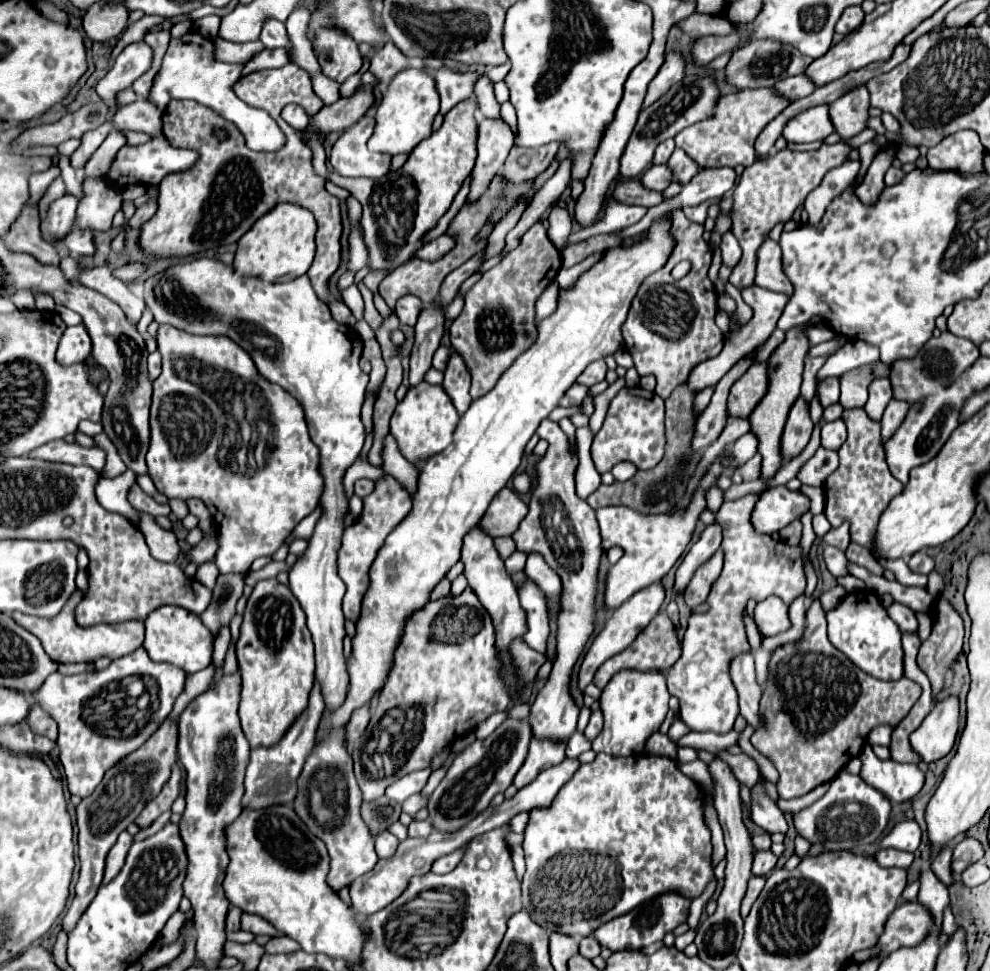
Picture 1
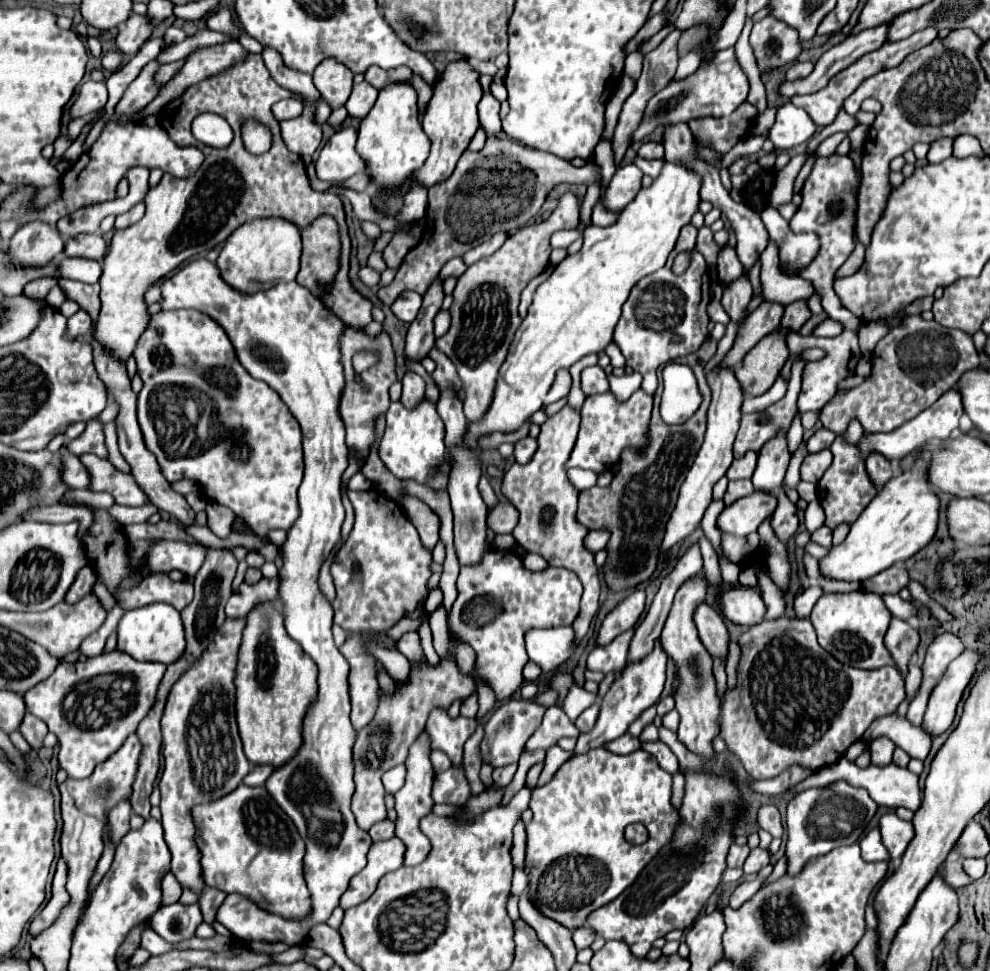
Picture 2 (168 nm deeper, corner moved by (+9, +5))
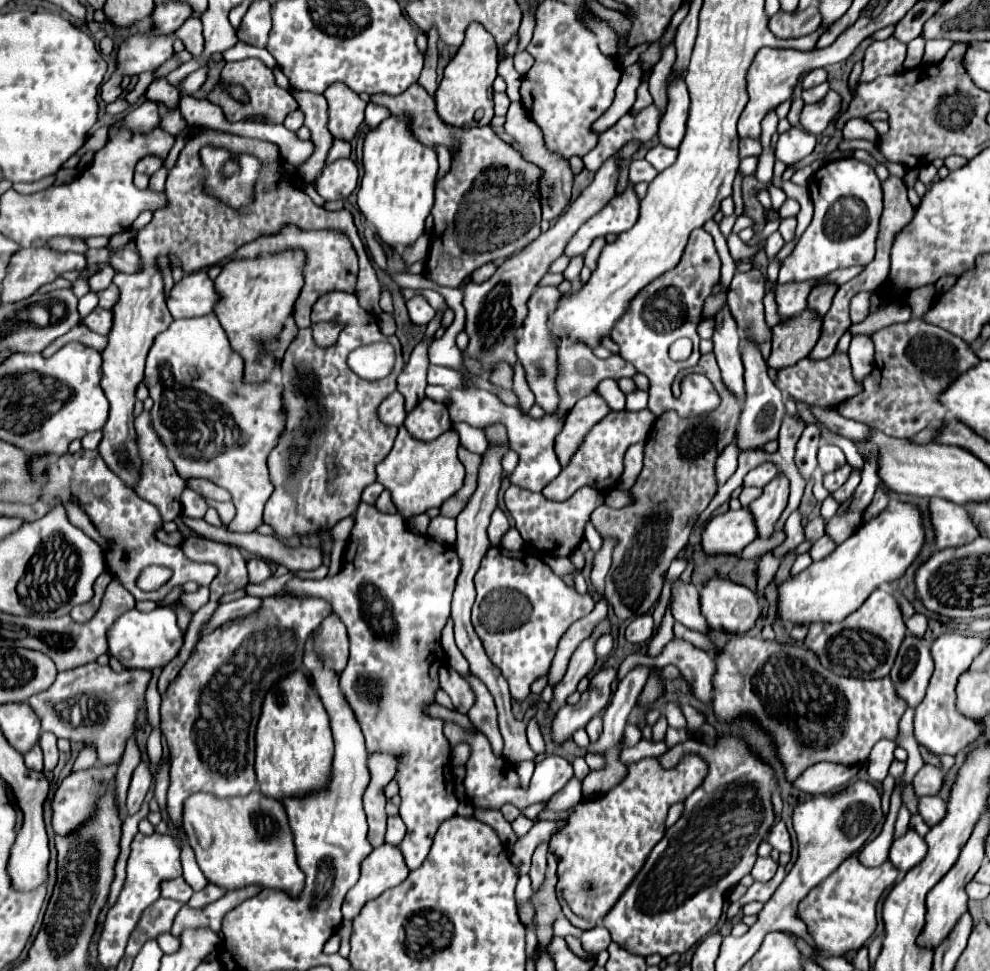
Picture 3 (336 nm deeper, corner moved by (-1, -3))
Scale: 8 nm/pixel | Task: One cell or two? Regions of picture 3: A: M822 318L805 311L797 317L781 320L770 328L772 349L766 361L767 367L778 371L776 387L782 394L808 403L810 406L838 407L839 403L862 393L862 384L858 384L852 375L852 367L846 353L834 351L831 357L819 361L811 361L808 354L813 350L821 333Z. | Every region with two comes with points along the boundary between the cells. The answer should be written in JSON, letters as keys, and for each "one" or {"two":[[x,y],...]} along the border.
{"A":{"two":[[807,358],[805,357],[778,371]]}}

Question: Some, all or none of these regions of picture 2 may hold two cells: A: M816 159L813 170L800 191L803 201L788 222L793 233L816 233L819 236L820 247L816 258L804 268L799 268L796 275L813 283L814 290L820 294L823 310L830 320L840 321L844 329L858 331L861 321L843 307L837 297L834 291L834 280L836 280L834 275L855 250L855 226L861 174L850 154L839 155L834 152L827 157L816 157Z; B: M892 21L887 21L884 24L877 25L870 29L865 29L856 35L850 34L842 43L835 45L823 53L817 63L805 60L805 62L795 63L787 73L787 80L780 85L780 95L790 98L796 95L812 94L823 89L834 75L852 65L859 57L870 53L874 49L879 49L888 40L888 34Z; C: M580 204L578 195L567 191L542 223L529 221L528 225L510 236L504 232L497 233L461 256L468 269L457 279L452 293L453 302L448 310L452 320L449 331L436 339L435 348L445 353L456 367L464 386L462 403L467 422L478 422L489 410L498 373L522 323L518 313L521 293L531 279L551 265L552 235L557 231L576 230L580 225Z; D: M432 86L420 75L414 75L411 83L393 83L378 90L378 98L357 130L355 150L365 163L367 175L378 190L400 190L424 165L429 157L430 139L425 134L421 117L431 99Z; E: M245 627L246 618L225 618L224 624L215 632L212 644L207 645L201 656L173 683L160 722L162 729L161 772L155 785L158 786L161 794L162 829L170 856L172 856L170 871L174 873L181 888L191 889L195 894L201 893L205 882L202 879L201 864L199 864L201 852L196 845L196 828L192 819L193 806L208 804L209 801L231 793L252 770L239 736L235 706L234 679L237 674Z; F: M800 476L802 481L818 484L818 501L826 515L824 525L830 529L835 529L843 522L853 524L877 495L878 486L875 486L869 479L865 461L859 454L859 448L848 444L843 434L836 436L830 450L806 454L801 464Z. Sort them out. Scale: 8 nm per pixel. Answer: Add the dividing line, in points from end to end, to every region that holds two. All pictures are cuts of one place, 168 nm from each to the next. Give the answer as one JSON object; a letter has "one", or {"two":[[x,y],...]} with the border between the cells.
{"A":"one","B":{"two":[[814,65],[807,76],[795,80],[787,80]]},"C":{"two":[[508,236],[495,252],[468,266]]},"D":{"two":[[410,84],[417,93],[416,108],[420,117]]},"E":"one","F":{"two":[[830,450],[832,460],[818,480],[818,483]]}}

